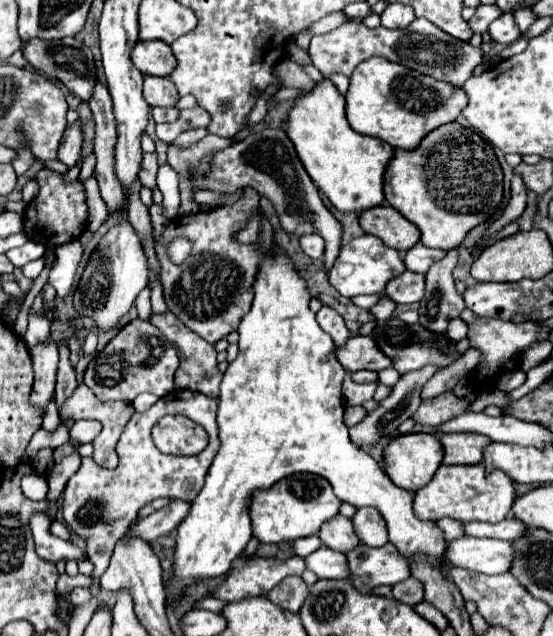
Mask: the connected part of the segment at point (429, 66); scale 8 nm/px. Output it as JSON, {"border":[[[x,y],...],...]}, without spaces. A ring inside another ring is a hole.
{"border":[[[347,19],[341,27],[333,29],[331,33],[315,35],[311,39],[309,55],[313,57],[313,65],[323,75],[343,73],[351,77],[353,69],[359,63],[371,57],[383,57],[391,63],[399,63],[419,73],[437,77],[441,81],[449,81],[455,87],[463,87],[463,83],[473,75],[473,69],[483,59],[481,49],[475,49],[469,43],[449,37],[447,33],[437,29],[431,21],[425,21],[425,19],[413,19],[405,29],[387,29],[387,27],[369,29],[363,23],[353,23]]]}

